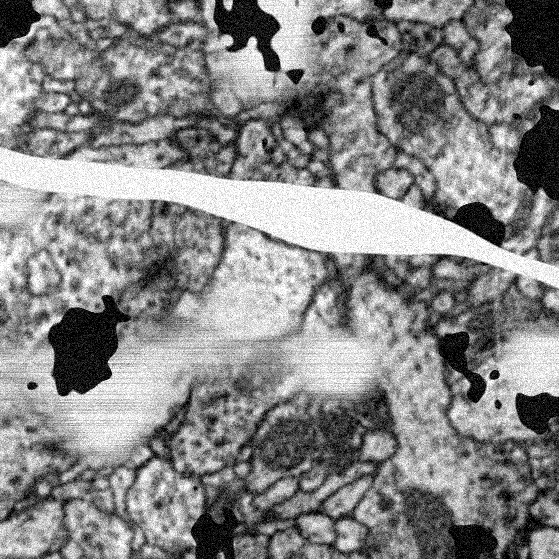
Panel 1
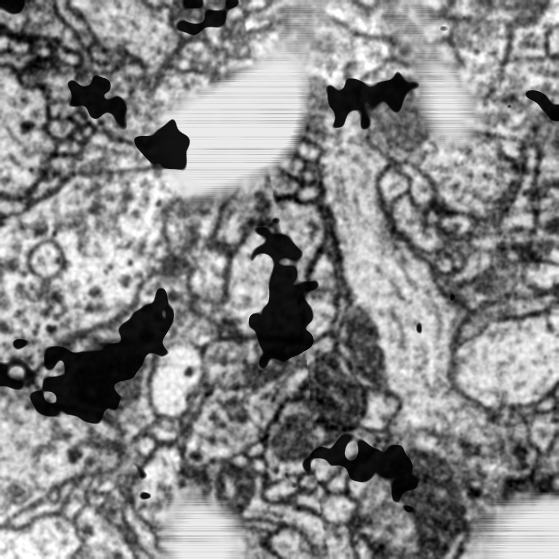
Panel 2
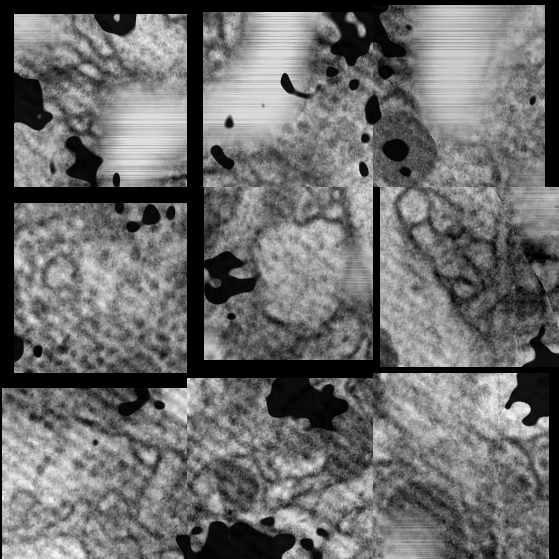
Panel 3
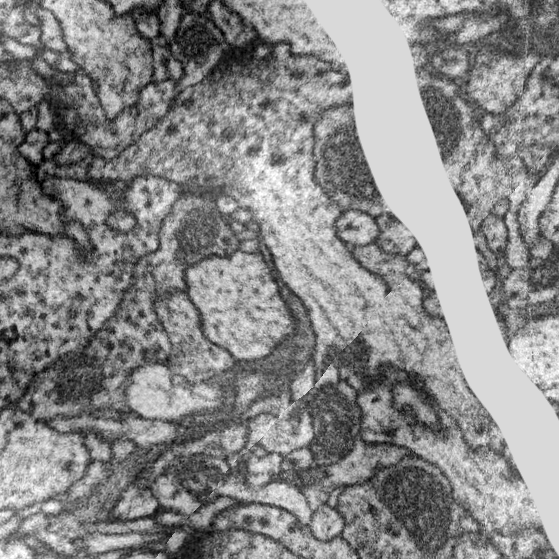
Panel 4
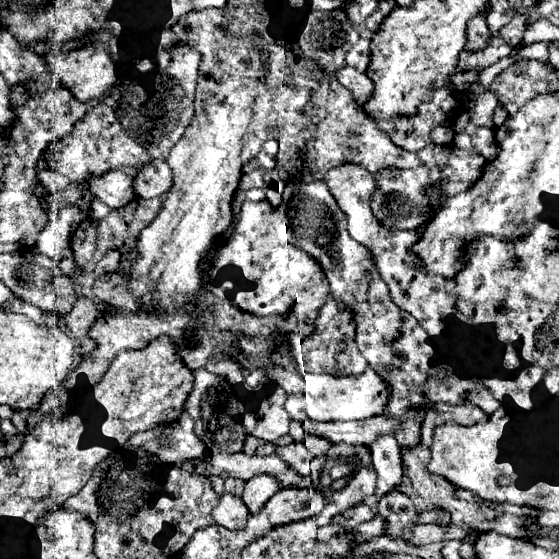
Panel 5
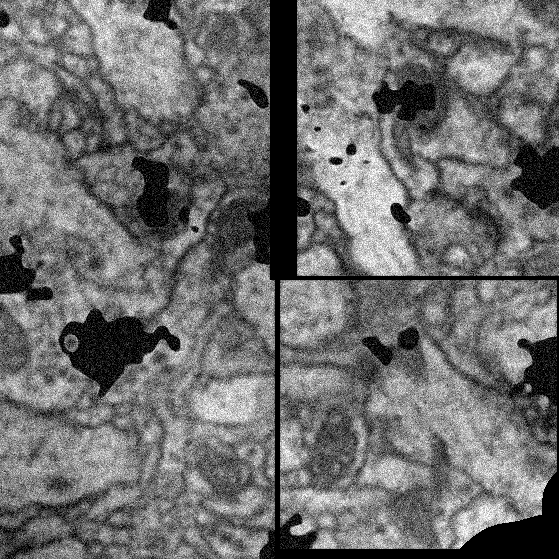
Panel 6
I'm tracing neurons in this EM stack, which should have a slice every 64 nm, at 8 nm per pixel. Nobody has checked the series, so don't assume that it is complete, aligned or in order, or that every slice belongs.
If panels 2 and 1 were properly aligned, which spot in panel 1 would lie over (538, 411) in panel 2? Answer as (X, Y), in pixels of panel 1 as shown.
(538, 447)

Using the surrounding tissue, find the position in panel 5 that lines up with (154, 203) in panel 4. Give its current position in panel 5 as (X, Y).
(355, 189)

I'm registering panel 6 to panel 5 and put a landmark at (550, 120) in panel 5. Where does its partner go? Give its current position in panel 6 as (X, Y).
(4, 122)

